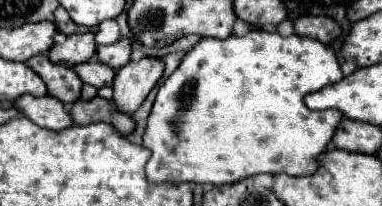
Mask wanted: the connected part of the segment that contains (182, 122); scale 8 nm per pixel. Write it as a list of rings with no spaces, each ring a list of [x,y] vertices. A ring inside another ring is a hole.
[[[251,29],[247,35],[231,35],[225,41],[215,37],[201,39],[157,91],[147,133],[143,135],[143,145],[151,149],[151,159],[145,165],[147,179],[153,183],[187,181],[223,185],[259,173],[315,173],[343,115],[337,109],[311,111],[303,99],[341,79],[343,71],[335,51],[311,37],[283,37],[279,31]]]

